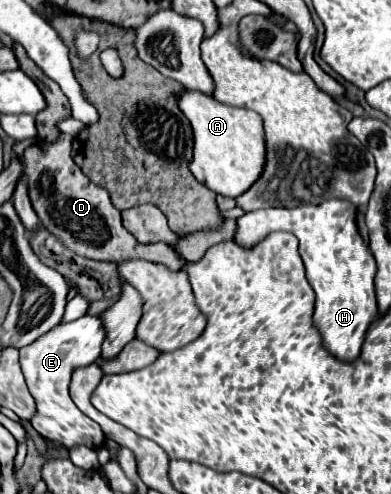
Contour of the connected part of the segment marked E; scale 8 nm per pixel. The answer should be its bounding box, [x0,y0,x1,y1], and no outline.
[20,315,106,449]

